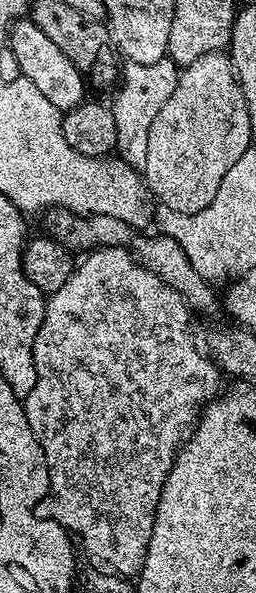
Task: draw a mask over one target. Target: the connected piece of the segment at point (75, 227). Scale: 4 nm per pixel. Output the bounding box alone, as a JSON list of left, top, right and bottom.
[46,208,218,315]

